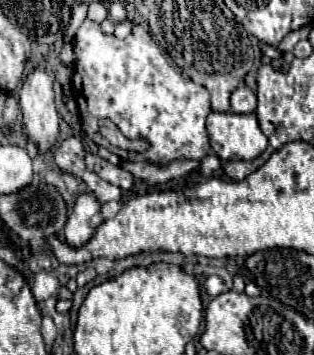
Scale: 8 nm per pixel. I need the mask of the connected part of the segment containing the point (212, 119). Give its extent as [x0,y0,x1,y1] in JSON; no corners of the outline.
[206,112,266,160]

